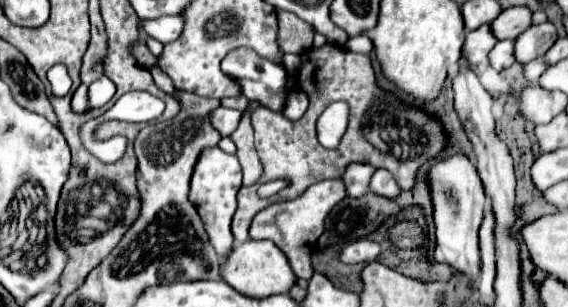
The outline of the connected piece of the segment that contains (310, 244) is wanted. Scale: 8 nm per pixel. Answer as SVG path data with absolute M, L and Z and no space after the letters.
M322 180L312 184L304 194L290 202L276 202L262 212L258 212L250 224L250 238L252 240L272 240L288 258L294 274L298 278L308 280L312 276L310 266L310 252L316 246L318 236L324 230L324 218L328 212L346 196L344 184L340 180Z

